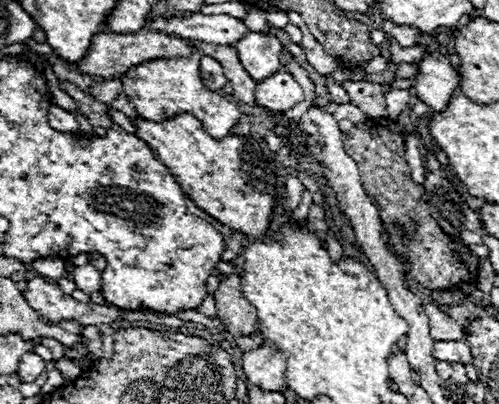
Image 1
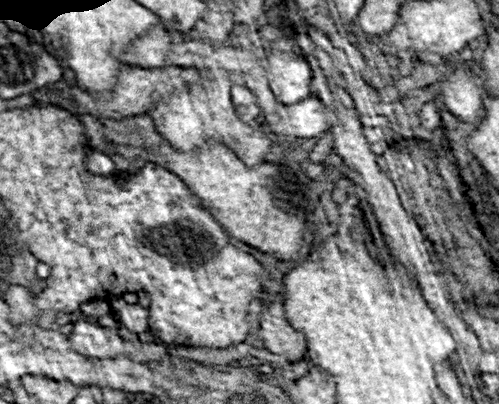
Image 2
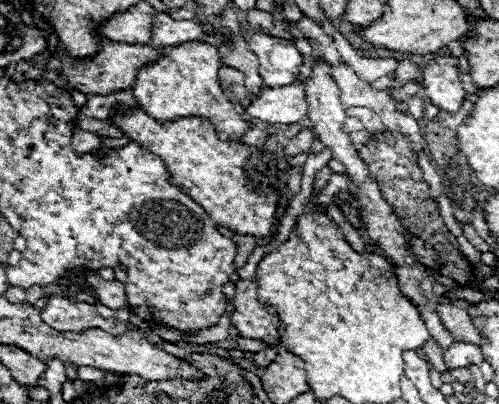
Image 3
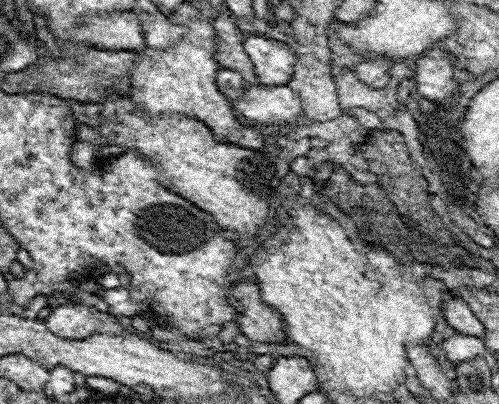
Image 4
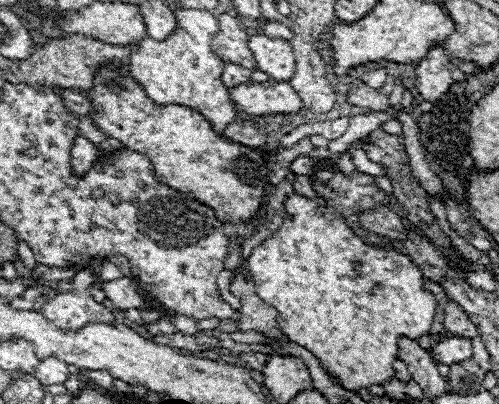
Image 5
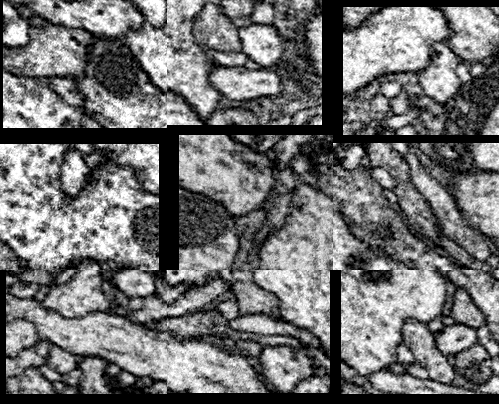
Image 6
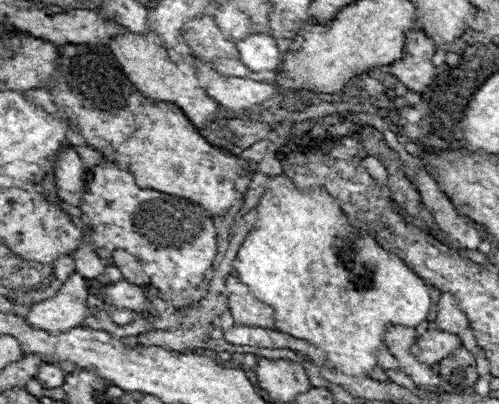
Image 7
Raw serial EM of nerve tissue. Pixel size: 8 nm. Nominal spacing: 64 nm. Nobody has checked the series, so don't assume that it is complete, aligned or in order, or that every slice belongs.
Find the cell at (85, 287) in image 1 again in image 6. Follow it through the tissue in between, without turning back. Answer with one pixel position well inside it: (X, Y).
(134, 283)

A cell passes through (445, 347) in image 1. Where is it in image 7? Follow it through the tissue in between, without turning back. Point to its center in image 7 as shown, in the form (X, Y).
(432, 346)

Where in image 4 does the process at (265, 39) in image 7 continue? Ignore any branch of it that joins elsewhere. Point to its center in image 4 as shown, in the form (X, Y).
(274, 63)

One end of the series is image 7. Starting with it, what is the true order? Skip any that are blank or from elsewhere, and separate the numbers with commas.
7, 6, 5, 4, 3, 2, 1

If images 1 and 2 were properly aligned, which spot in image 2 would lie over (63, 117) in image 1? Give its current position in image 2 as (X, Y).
(97, 158)

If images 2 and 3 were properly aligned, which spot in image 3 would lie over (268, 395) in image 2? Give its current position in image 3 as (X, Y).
(238, 379)

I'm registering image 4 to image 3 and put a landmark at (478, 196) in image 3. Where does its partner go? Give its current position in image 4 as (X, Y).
(478, 192)

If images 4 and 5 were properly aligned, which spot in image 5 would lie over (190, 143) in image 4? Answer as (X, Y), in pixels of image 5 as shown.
(192, 138)

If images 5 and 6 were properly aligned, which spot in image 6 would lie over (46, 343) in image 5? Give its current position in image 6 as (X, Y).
(52, 333)

